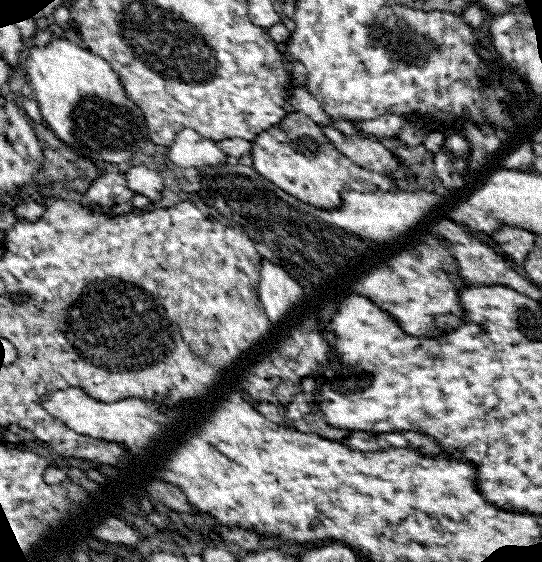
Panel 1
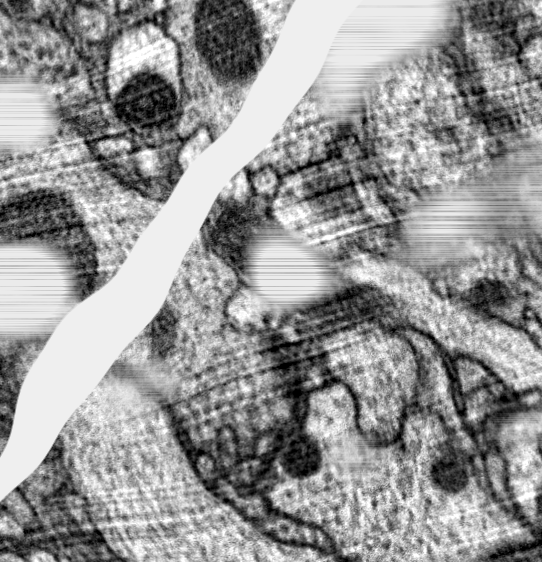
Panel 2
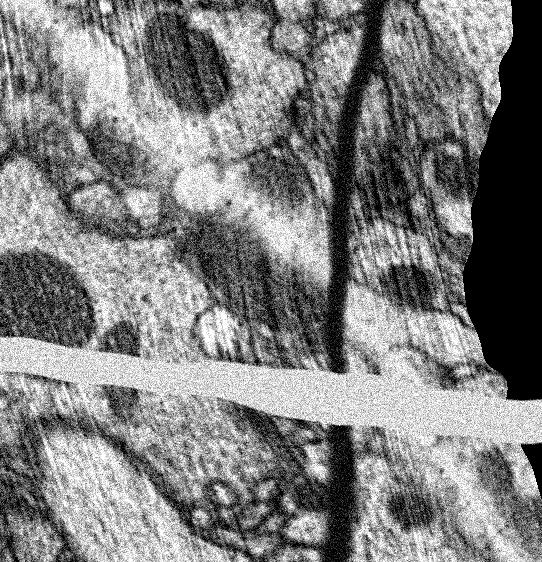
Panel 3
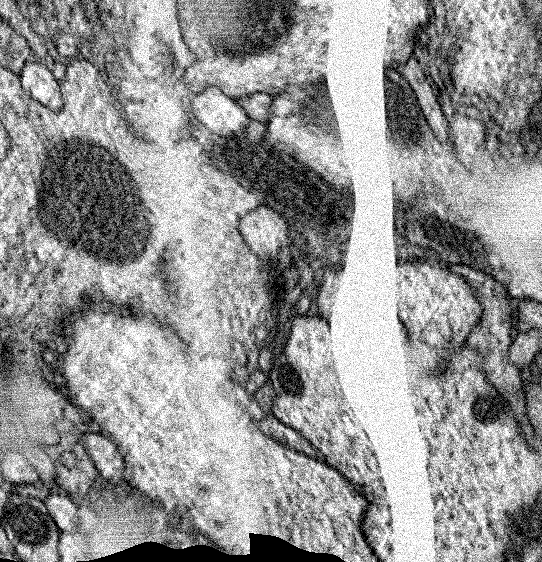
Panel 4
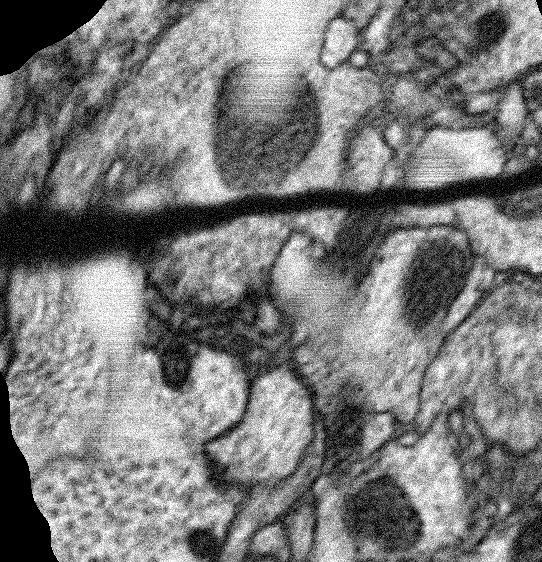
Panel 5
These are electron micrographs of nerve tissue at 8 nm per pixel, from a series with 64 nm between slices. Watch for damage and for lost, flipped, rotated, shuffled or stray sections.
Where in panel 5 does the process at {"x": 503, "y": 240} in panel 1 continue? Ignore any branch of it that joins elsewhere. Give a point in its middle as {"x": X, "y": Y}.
{"x": 300, "y": 524}

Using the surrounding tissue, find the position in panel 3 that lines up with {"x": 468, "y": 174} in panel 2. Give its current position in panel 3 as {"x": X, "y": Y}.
{"x": 369, "y": 140}

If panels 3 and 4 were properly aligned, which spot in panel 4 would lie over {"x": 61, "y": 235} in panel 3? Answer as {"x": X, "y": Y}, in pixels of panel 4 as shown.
{"x": 120, "y": 135}

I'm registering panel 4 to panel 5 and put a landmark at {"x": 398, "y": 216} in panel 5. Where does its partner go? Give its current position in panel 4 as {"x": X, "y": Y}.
{"x": 248, "y": 137}

